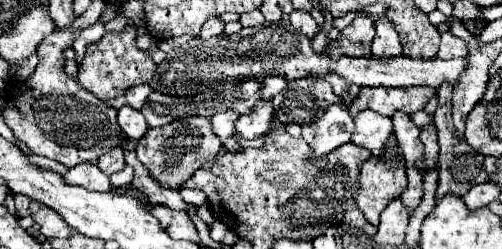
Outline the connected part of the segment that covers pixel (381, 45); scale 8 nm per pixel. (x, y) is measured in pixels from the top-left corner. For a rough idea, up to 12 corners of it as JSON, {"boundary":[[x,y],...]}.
{"boundary":[[388,17],[376,21],[372,57],[402,55]]}

